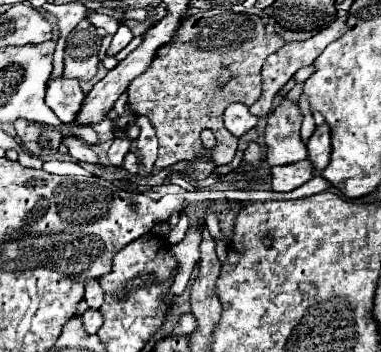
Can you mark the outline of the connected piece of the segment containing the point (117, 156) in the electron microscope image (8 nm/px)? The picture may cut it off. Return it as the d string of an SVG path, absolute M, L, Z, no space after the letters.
M115 137L113 145L111 145L109 151L107 151L107 159L109 159L109 163L115 165L115 167L119 167L119 165L123 163L123 157L125 157L125 153L127 153L129 149L131 149L131 139Z

